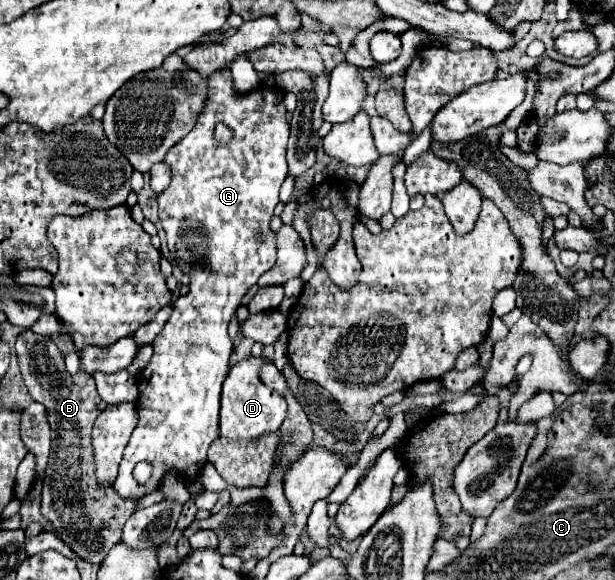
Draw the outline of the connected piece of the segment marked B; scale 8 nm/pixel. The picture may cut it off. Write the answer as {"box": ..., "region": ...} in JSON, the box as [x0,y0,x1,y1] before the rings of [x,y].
{"box":[16,349,140,563],"region":[[[16,349],[16,355],[26,387],[32,399],[40,401],[46,407],[48,423],[52,427],[52,455],[48,459],[44,475],[40,513],[82,561],[102,563],[112,545],[120,541],[122,527],[140,501],[120,497],[112,485],[100,485],[96,477],[92,427],[96,417],[106,409],[108,403],[100,399],[94,379],[88,373],[78,371],[76,375],[66,375],[62,353],[30,353],[28,349]]]}

